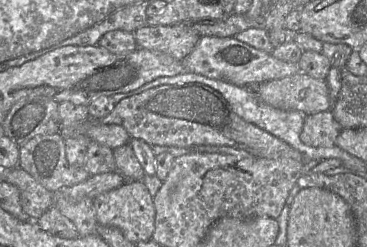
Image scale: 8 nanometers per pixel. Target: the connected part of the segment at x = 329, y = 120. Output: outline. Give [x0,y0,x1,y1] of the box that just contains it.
[300,110,342,147]

